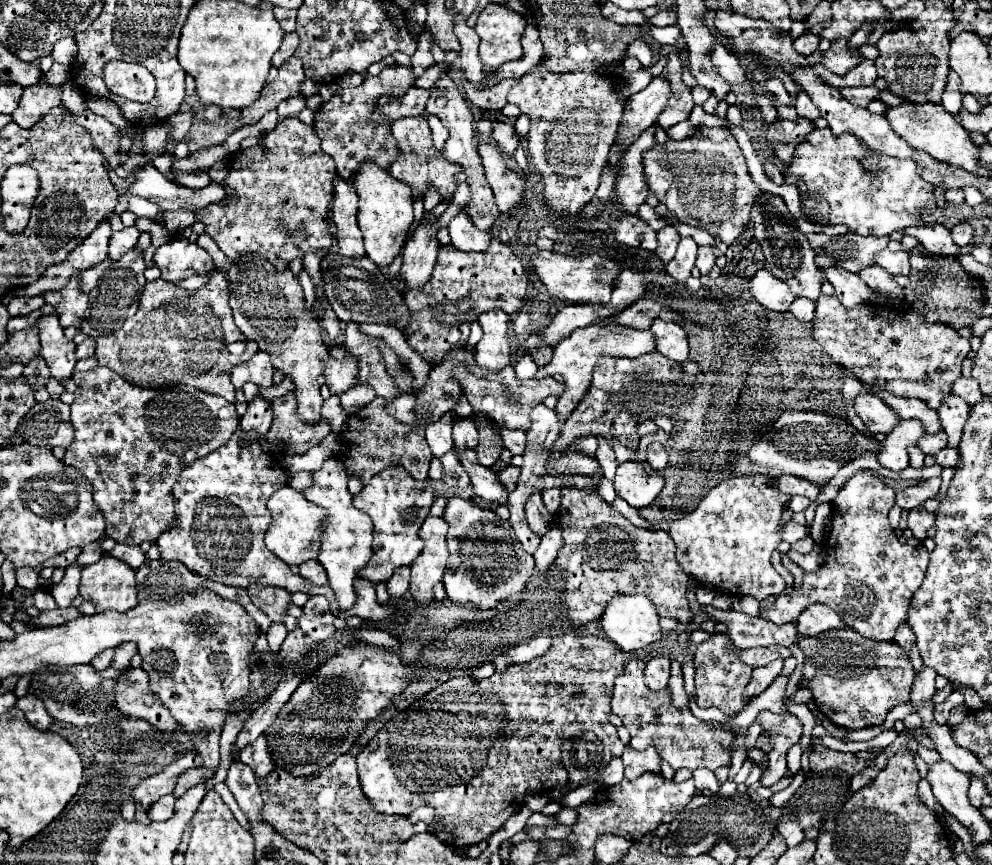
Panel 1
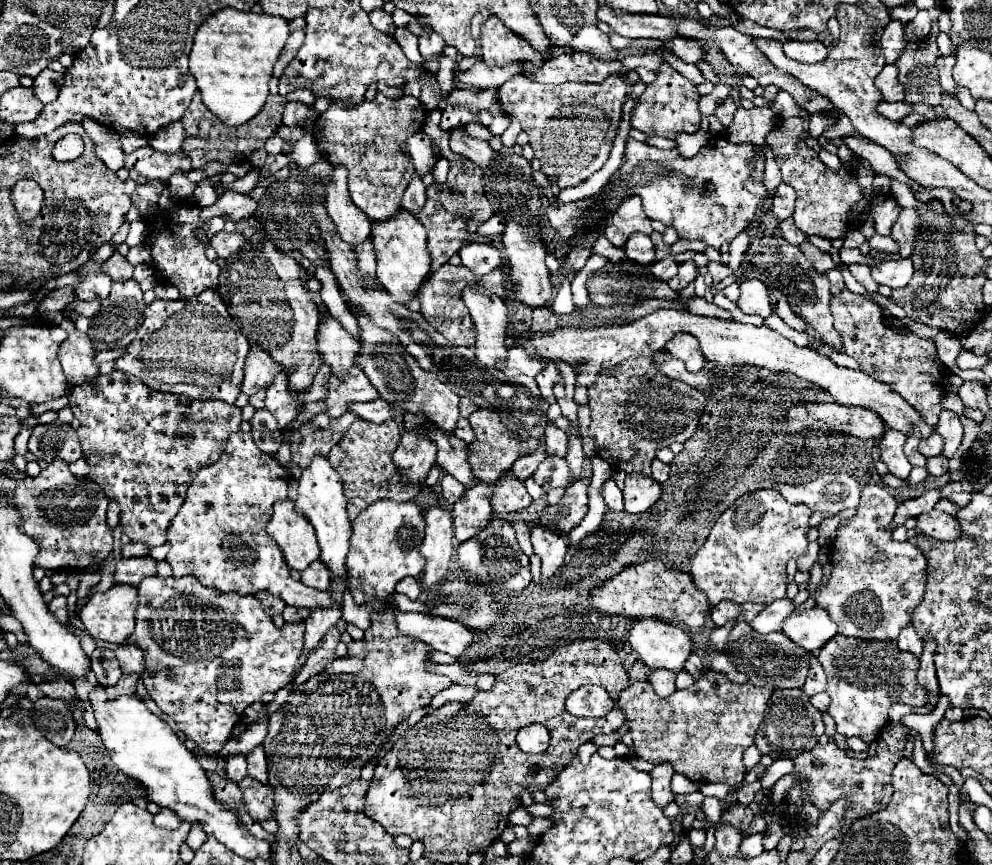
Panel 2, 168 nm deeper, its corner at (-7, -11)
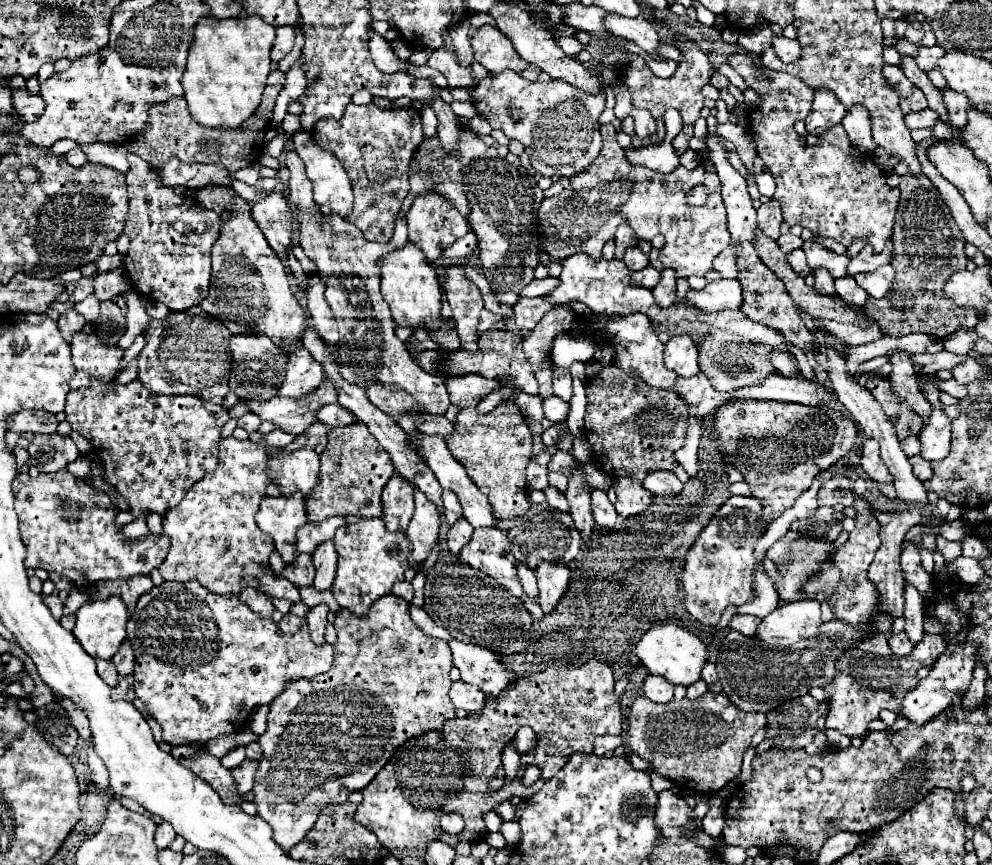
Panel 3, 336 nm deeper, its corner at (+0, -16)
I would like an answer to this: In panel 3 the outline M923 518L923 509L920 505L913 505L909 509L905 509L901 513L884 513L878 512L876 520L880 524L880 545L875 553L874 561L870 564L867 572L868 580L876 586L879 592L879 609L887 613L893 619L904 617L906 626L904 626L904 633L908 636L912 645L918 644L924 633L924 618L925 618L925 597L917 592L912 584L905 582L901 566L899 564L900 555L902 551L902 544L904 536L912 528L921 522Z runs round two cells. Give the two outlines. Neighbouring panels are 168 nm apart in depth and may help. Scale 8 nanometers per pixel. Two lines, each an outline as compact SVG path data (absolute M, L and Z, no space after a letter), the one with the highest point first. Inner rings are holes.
M913 505L897 514L878 512L878 516L876 516L876 520L879 520L880 524L880 545L875 553L874 561L868 568L867 576L868 580L876 586L876 590L879 592L879 609L893 619L900 618L904 612L903 592L905 579L899 564L904 536L912 526L916 526L921 522L922 518L923 509L920 509L920 505Z
M905 582L904 586L904 612L903 617L906 623L904 633L908 636L912 645L918 644L924 633L924 618L925 618L925 597L917 592L912 584Z

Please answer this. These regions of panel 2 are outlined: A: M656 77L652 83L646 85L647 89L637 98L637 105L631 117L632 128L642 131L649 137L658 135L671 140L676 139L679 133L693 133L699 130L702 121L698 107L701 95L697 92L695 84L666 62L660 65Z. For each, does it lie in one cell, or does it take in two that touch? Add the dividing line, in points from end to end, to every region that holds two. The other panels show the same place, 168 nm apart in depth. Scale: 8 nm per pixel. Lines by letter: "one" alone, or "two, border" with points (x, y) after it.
A: one

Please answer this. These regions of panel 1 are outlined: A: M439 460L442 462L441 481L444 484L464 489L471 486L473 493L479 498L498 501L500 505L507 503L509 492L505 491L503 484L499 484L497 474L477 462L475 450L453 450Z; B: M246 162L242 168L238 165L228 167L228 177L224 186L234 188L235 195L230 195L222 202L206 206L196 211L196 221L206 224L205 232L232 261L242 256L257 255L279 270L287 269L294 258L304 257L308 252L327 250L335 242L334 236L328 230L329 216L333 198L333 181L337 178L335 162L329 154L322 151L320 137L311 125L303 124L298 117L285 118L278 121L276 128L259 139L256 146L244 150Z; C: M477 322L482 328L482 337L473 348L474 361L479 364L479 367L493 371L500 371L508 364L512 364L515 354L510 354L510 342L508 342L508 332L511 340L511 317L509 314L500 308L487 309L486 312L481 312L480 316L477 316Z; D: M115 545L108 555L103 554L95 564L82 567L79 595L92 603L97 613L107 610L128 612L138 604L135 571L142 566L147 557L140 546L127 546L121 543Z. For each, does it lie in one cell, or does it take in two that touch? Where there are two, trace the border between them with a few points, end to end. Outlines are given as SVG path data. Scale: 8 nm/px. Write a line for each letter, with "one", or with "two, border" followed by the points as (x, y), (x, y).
A: two, border (455, 451), (456, 458), (467, 473), (468, 482), (471, 485)
B: one
C: one
D: two, border (108, 555), (116, 557), (135, 570)

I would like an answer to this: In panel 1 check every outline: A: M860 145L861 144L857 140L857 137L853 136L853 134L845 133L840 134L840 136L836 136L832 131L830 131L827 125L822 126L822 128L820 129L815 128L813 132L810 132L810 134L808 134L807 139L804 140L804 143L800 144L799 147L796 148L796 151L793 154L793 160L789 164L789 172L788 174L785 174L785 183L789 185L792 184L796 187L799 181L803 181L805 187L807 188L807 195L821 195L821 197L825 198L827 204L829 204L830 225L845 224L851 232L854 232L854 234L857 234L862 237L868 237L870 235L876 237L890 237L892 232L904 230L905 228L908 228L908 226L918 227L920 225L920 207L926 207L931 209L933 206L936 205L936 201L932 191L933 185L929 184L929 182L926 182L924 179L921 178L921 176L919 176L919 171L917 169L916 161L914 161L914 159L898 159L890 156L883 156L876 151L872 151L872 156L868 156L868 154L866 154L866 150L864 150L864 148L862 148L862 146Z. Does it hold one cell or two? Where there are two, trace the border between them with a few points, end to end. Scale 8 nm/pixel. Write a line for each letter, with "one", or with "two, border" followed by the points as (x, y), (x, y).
A: one

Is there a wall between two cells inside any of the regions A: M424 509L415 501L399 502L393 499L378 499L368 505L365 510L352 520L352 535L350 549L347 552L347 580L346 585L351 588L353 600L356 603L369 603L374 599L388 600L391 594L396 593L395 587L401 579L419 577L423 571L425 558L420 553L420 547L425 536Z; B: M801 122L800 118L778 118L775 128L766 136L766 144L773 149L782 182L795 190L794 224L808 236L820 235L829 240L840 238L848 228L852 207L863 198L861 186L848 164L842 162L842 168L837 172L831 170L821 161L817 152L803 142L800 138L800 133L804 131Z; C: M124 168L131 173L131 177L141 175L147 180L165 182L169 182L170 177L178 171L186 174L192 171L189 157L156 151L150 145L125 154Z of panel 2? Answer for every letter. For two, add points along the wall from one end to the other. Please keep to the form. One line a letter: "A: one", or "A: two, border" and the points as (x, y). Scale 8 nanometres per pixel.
A: one
B: one
C: one

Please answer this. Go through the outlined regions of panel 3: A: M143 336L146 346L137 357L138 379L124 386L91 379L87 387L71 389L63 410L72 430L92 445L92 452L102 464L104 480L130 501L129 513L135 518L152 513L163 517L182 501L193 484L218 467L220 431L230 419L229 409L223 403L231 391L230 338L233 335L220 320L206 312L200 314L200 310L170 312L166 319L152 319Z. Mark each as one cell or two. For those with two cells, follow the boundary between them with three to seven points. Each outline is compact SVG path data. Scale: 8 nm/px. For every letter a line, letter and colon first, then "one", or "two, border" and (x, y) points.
A: two, border (137, 379), (149, 390), (156, 393), (195, 395), (204, 400), (222, 405)

